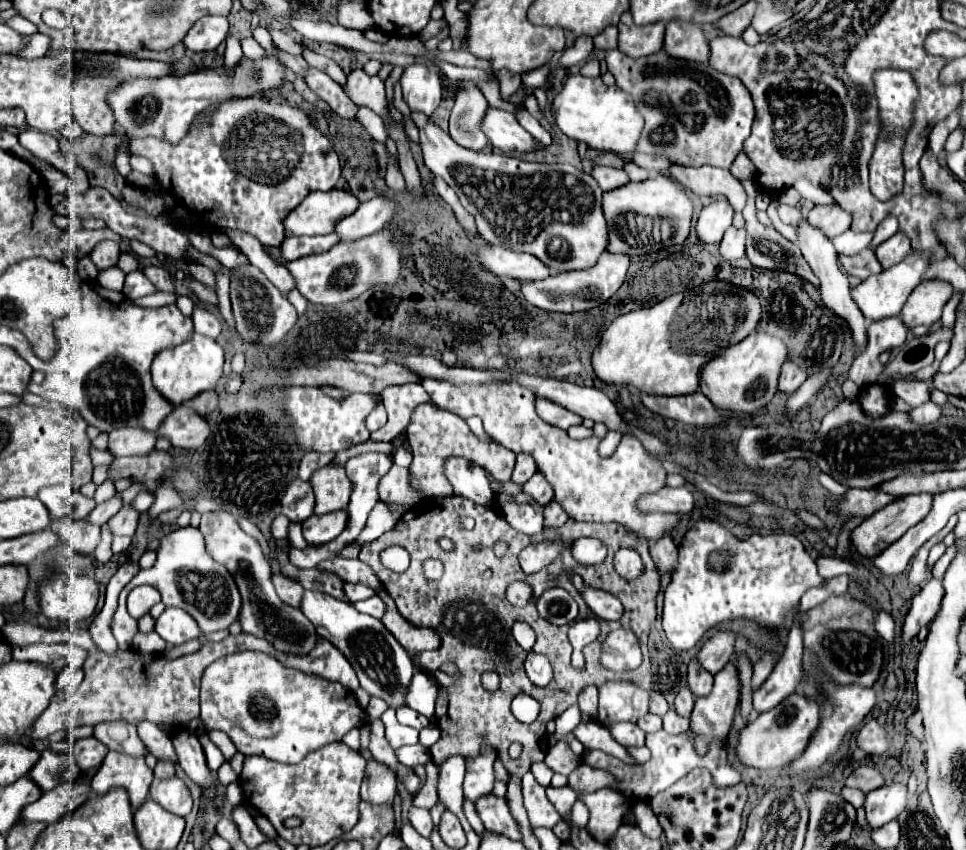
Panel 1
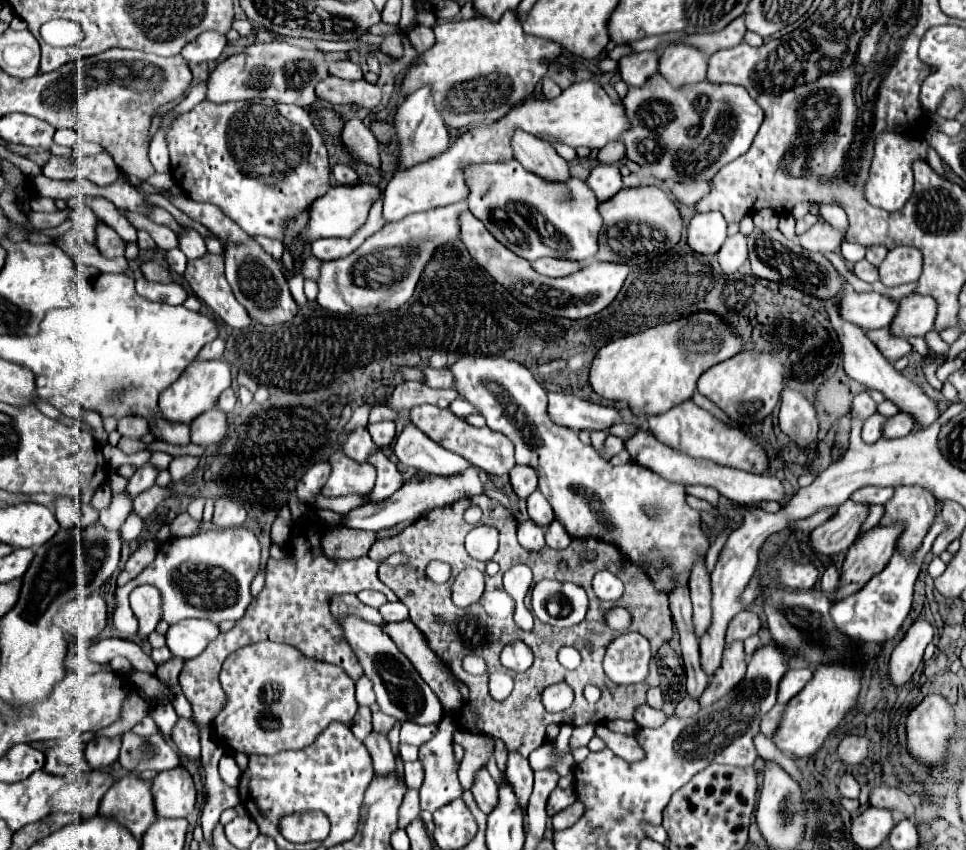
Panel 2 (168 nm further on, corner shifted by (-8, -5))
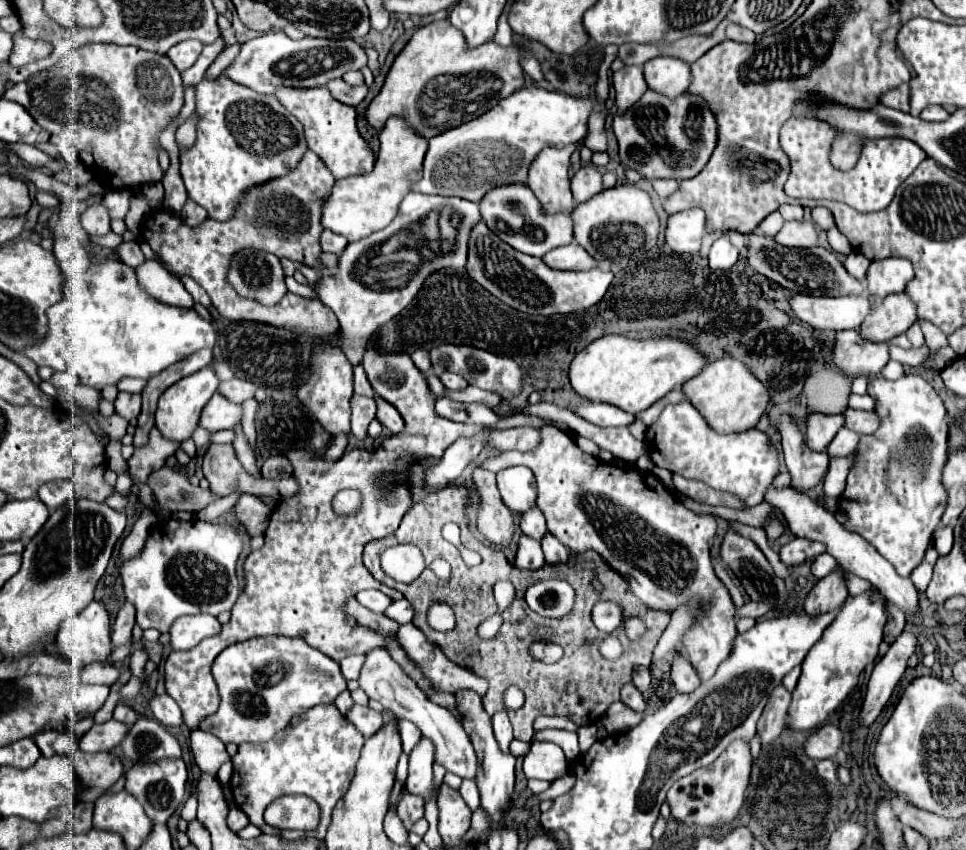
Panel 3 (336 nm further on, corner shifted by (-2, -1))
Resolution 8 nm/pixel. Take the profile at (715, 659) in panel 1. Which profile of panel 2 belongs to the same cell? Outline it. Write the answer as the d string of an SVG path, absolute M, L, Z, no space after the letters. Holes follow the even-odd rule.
M751 611L737 613L729 623L729 629L725 635L725 645L735 643L735 641L745 641L747 637L755 635L759 631L759 627L761 627L761 621L755 613L751 613Z

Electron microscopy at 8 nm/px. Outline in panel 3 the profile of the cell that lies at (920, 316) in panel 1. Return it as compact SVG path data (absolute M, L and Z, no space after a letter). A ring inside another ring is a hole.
M905 293L887 295L865 317L865 321L859 327L859 333L865 341L881 343L905 333L915 321L917 321L915 303L911 303Z

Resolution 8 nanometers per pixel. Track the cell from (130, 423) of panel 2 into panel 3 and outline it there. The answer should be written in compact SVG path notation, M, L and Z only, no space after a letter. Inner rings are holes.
M117 393L115 399L115 411L125 417L129 423L133 423L141 411L141 395L139 393Z

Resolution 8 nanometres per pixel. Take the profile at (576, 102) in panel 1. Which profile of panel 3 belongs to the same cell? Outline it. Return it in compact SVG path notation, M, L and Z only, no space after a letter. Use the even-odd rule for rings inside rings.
M535 85L523 87L499 101L481 117L429 139L423 177L415 183L413 191L447 197L455 195L479 203L483 195L495 187L527 183L529 165L541 149L563 149L565 145L577 143L585 137L591 107L591 99L575 99Z

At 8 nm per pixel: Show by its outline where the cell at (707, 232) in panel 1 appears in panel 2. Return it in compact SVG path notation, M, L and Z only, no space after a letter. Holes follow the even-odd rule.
M721 211L697 213L687 229L687 243L693 251L701 255L719 253L727 239L727 221Z

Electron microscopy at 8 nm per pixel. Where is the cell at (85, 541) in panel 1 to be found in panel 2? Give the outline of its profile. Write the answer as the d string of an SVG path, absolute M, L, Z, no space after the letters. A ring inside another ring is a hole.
M61 497L57 503L55 503L55 517L61 525L61 529L69 529L73 525L79 523L79 505L75 499L69 499L69 497Z

